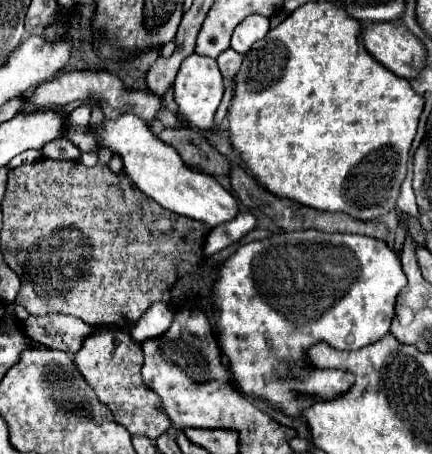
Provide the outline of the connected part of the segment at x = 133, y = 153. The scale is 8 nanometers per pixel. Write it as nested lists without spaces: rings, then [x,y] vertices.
[[[121,114],[119,118],[103,118],[99,126],[89,124],[91,136],[97,140],[99,148],[109,148],[115,156],[123,160],[123,172],[133,180],[133,184],[147,196],[151,196],[163,208],[183,214],[187,218],[203,222],[209,230],[233,220],[239,212],[237,200],[227,192],[213,176],[183,164],[175,148],[159,140],[139,116]]]

